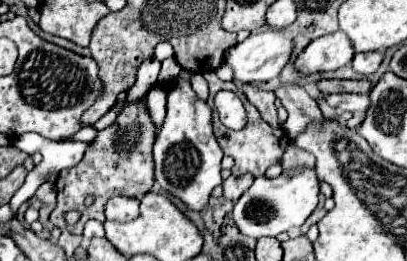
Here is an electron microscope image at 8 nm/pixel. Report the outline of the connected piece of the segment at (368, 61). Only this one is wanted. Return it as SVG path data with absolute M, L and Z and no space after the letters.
M374 51L374 53L356 53L354 59L352 59L352 67L362 73L362 75L370 75L374 73L380 63L384 59L384 53L382 51Z

